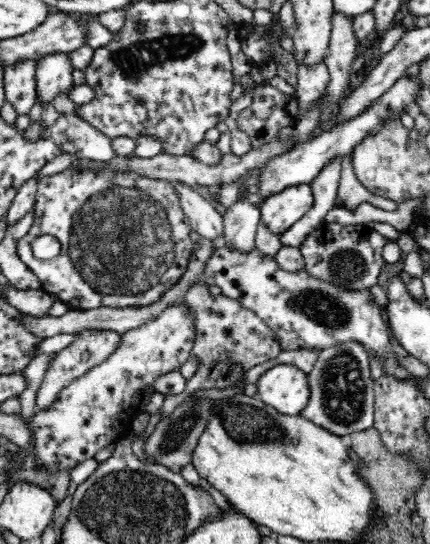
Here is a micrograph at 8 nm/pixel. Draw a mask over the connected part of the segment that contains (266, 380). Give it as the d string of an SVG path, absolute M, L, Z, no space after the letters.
M278 364L266 370L256 384L256 396L281 414L300 415L308 405L311 394L308 373L296 366Z

